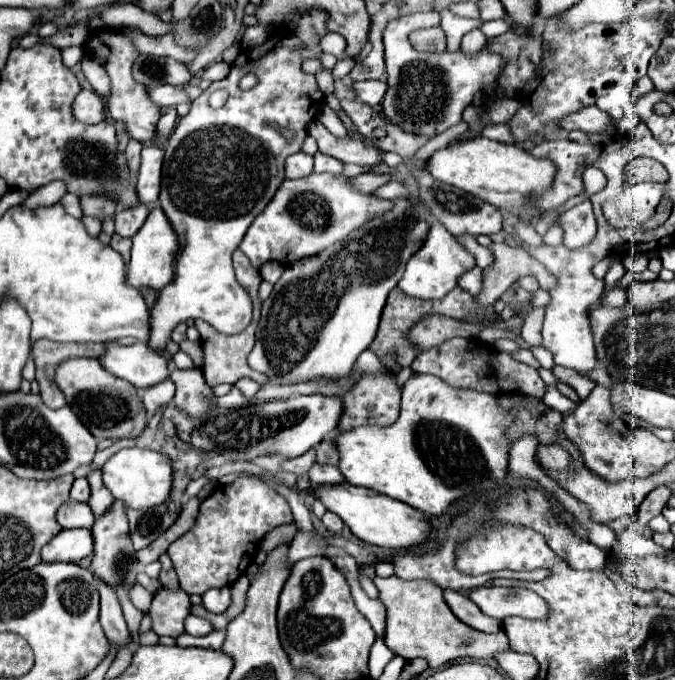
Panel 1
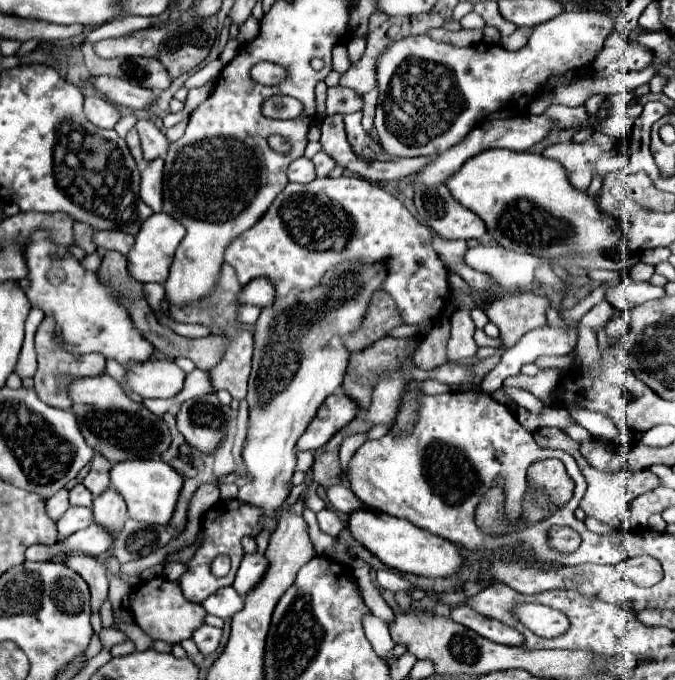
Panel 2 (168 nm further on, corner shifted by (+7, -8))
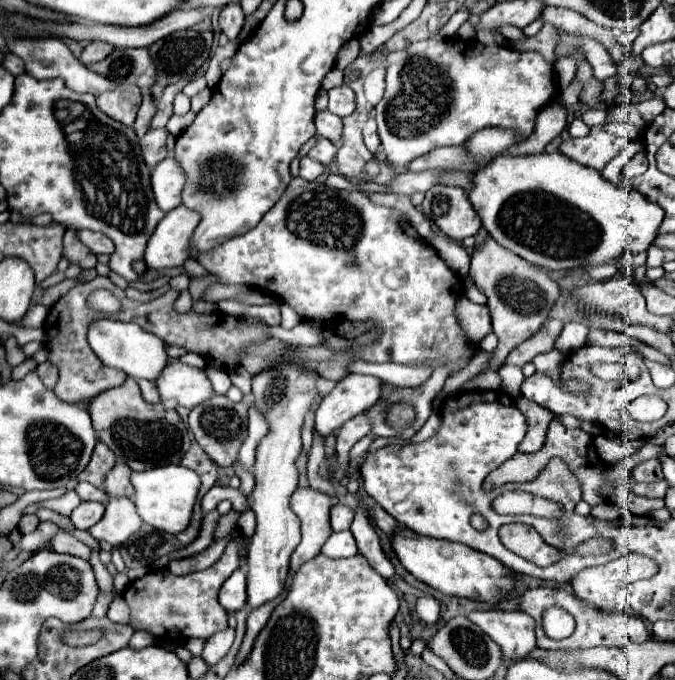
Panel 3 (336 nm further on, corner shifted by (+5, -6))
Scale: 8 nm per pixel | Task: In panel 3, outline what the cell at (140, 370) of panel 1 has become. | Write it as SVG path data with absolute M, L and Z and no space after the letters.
M171 360L155 380L155 386L161 400L175 400L185 408L193 408L213 396L205 370L187 366L181 360Z

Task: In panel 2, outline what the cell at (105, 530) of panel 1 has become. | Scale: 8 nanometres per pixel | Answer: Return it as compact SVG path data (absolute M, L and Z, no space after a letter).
M107 488L103 494L95 496L93 514L95 522L99 522L113 536L117 536L127 520L127 506L123 502L123 496L119 496L119 492L115 492L113 488Z

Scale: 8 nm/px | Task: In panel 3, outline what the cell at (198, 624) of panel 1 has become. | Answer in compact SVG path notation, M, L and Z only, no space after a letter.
M225 628L225 630L217 632L215 636L211 636L209 640L205 640L205 648L203 648L201 658L203 658L207 664L219 662L219 660L227 654L227 650L231 648L233 636L235 636L233 628Z

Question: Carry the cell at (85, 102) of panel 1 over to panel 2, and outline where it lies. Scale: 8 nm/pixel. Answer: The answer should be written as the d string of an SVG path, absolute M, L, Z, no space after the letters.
M93 96L85 98L85 116L99 128L113 128L123 116L123 110L101 96Z

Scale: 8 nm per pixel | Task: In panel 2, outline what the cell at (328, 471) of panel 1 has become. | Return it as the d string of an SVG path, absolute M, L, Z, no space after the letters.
M343 484L327 488L327 498L329 498L331 506L343 514L351 514L359 508L365 508L365 504L353 494L353 490L349 486L343 486Z

